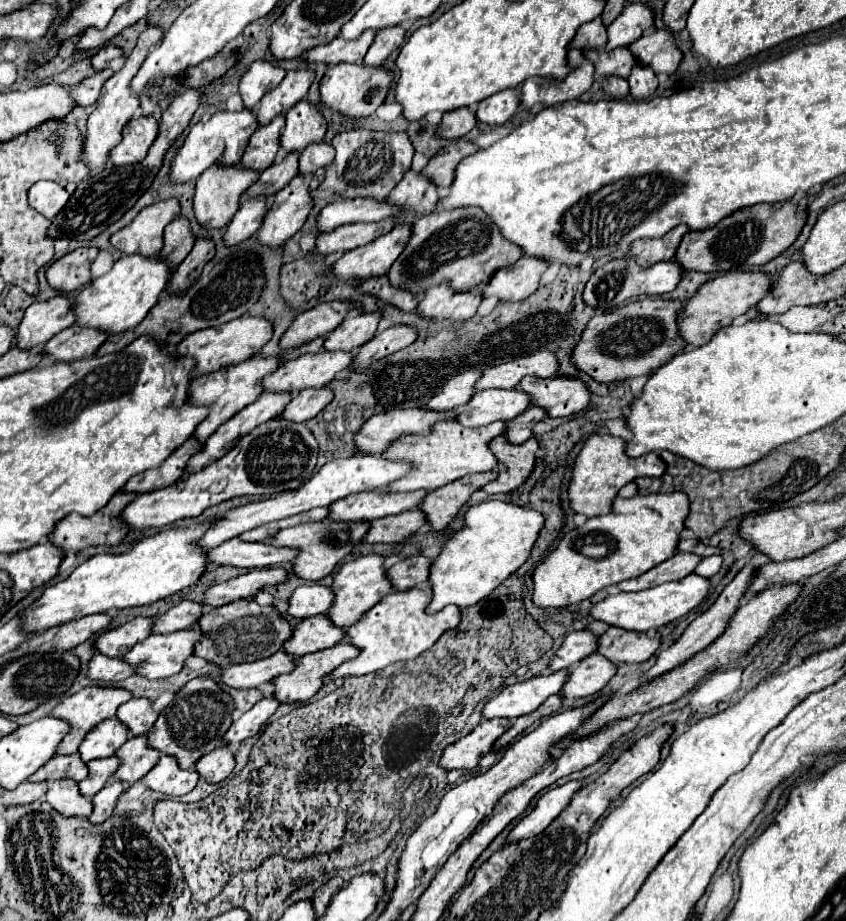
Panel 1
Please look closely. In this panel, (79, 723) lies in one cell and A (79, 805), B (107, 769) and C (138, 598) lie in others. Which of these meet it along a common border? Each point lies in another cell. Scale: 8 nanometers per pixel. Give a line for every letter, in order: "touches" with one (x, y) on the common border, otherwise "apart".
A: apart
B: apart
C: apart

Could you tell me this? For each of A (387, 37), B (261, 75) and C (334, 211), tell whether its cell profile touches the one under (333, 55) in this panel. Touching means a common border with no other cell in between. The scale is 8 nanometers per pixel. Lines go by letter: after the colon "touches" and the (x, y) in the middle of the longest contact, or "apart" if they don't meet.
A: touches (368, 47)
B: apart
C: apart

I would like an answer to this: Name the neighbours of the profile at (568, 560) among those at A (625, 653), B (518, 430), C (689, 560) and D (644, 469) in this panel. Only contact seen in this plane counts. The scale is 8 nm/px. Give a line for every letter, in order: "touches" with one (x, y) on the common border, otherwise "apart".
A: apart
B: apart
C: touches (648, 569)
D: touches (606, 513)

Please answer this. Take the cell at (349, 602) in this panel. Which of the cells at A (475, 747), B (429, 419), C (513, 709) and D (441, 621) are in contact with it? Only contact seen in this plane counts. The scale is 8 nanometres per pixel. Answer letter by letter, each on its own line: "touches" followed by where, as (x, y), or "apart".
A: apart
B: apart
C: apart
D: touches (370, 609)

